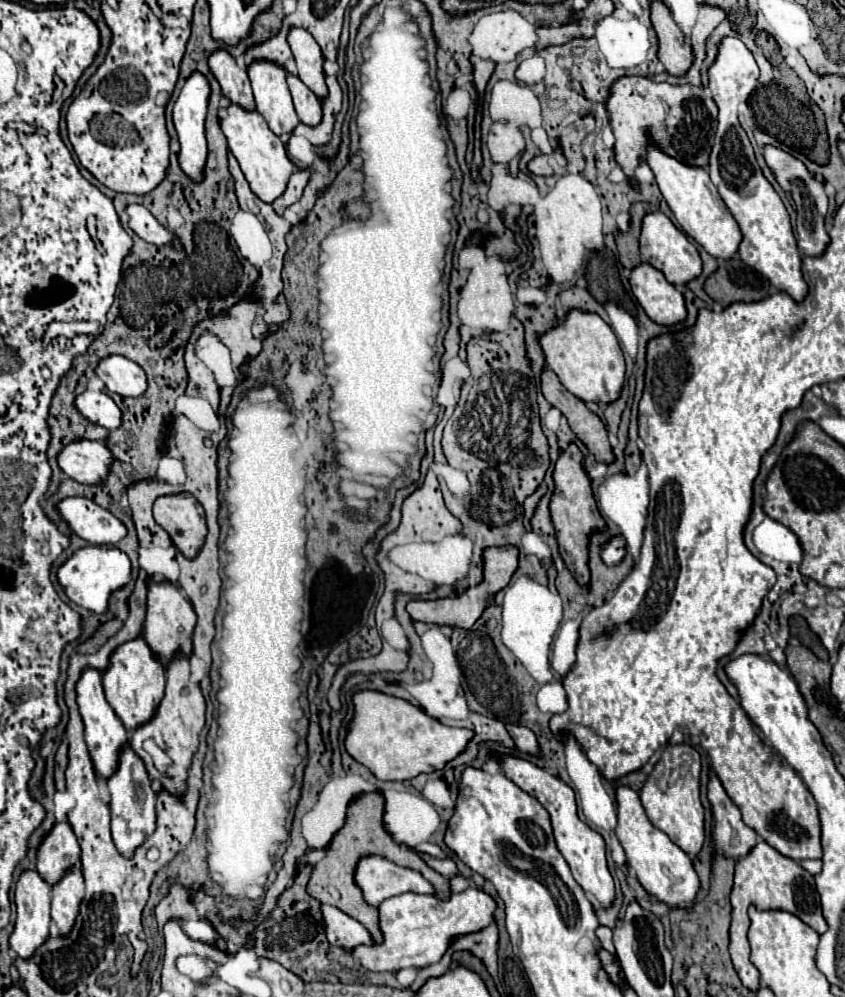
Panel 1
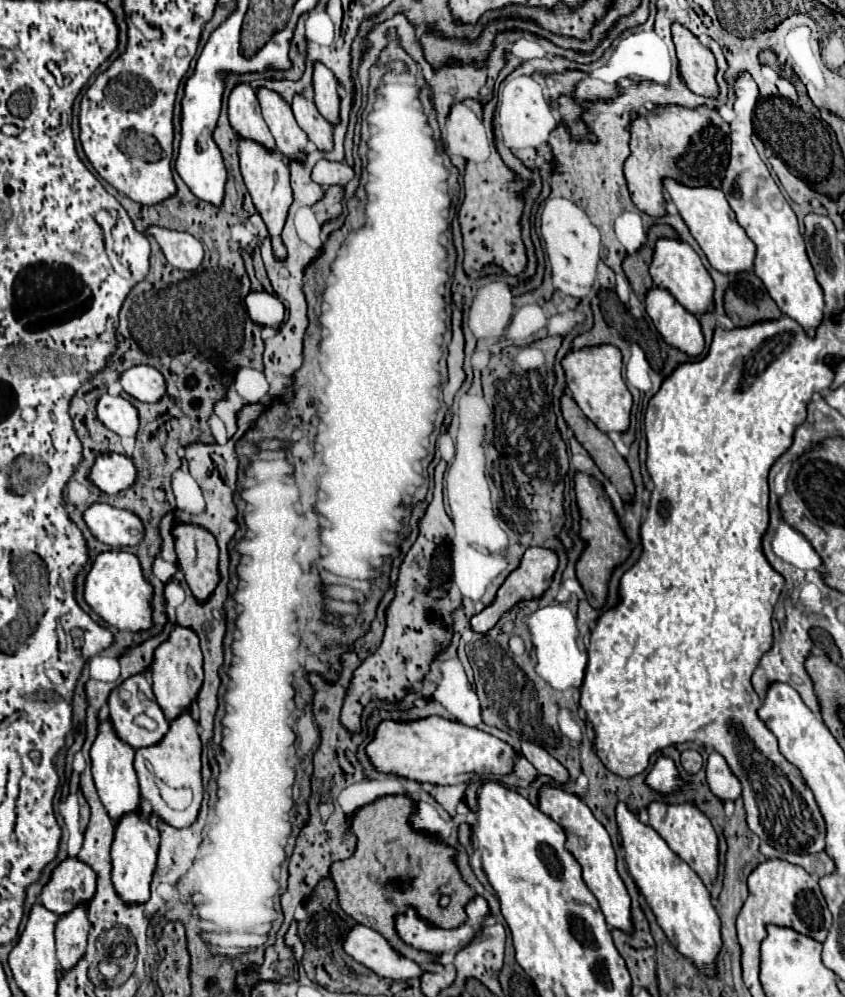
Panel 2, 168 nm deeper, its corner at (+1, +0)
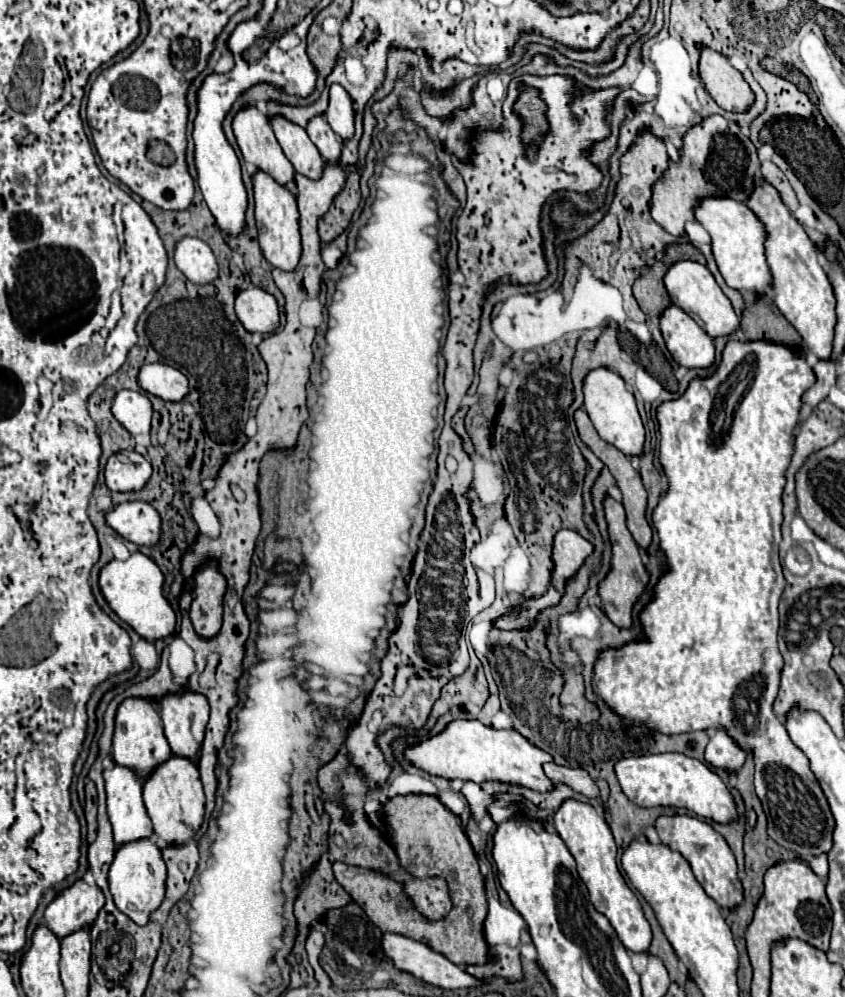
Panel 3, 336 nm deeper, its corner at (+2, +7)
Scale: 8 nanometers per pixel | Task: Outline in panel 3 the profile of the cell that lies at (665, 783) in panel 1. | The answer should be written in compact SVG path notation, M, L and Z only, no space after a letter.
M660 816L656 820L656 830L658 836L662 840L662 844L666 844L670 850L678 850L686 862L690 864L696 880L702 884L702 888L706 890L706 894L720 906L720 908L728 908L734 910L740 902L742 902L742 884L738 880L738 866L736 866L736 858L730 850L730 846L726 844L726 840L704 820L692 818L692 816Z

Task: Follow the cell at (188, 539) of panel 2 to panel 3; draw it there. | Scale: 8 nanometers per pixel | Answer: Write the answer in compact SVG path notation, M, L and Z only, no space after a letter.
M208 562L196 572L194 602L190 608L190 620L196 634L204 640L218 636L222 628L222 596L226 592L226 580L216 572L216 562Z

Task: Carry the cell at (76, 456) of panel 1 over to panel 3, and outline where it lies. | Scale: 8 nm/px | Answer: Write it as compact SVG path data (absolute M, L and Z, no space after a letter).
M124 452L124 460L116 454L106 464L106 484L112 492L138 492L152 476L152 464L138 452Z

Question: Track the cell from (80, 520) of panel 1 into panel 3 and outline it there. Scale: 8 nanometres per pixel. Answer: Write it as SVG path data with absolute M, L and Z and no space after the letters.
M124 502L106 514L112 526L124 540L138 546L154 546L162 534L162 518L148 502Z

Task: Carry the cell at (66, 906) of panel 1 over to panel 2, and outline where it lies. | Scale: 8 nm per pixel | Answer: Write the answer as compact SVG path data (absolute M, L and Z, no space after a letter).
M77 903L69 913L57 917L55 943L57 943L57 959L63 969L73 967L73 963L77 963L77 959L85 953L87 931L89 921L83 903Z

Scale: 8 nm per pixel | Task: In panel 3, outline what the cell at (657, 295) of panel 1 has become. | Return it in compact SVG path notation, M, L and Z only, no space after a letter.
M670 306L660 316L660 330L668 352L684 368L710 368L714 364L712 338L680 308Z

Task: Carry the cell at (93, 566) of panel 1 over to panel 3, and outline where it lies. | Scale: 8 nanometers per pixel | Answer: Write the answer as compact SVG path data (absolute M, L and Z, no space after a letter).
M142 552L132 554L128 560L112 560L100 570L100 588L104 598L108 600L110 608L130 624L142 638L160 640L174 632L176 628L176 614L164 596L164 574L154 564L152 558L144 556Z

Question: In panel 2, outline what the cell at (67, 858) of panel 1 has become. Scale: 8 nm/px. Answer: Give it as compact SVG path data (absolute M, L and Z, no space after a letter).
M67 857L51 871L51 879L41 891L41 903L55 915L63 915L73 903L87 903L93 891L93 869L77 857Z

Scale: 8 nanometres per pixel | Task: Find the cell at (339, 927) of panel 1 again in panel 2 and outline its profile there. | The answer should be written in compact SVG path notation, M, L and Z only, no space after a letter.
M355 925L353 929L349 929L343 939L343 949L361 965L393 981L419 979L423 973L417 963L405 959L403 955L397 955L397 951L393 951L377 931L365 925Z

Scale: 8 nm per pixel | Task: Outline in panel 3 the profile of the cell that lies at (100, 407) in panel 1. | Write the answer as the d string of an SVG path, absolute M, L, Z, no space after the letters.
M120 390L112 404L112 414L130 432L137 445L150 445L152 402L146 394Z

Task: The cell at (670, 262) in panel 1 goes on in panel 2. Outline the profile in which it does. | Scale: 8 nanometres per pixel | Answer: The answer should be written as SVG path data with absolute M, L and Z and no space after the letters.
M659 237L655 243L655 249L653 249L653 261L649 265L649 273L651 273L655 285L669 289L673 293L673 297L693 315L699 315L699 313L711 309L713 279L689 243L679 241L679 239Z

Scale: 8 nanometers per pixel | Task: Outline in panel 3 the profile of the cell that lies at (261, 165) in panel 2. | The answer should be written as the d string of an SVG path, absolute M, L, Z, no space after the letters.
M256 172L254 176L254 202L256 202L256 226L258 226L258 240L264 258L270 262L272 268L280 268L286 272L294 272L302 256L302 240L300 240L300 214L296 208L294 196L288 188L276 184L268 174Z

